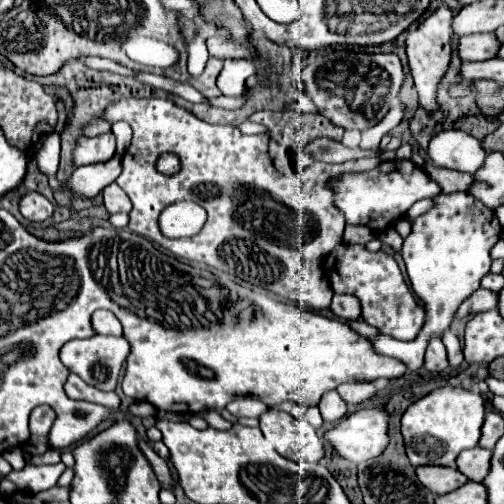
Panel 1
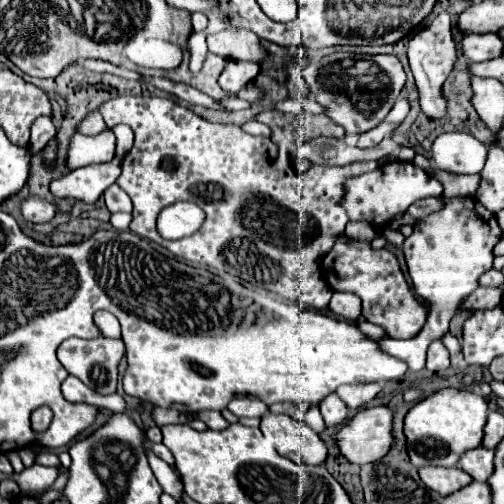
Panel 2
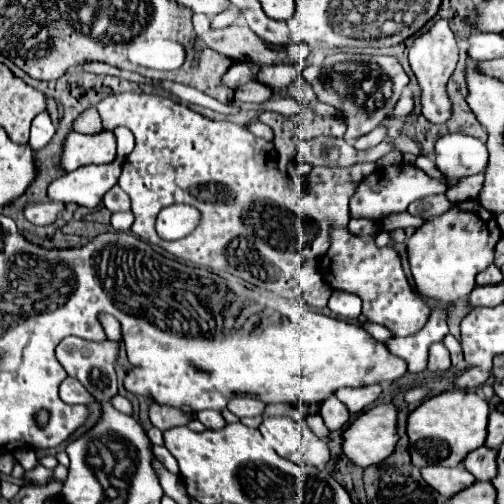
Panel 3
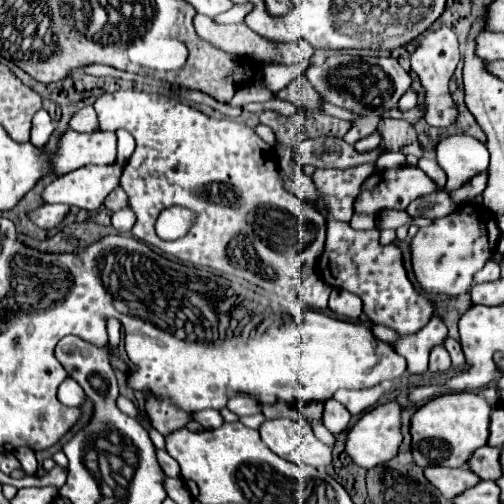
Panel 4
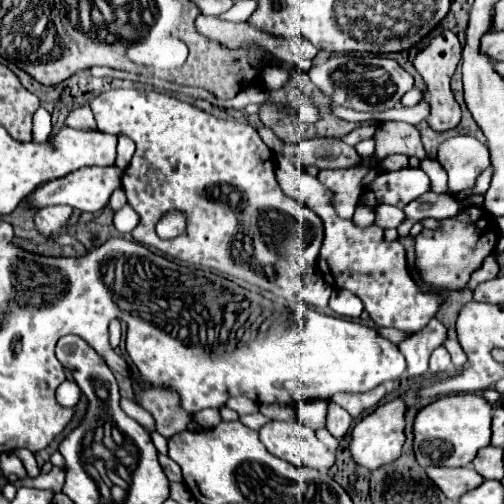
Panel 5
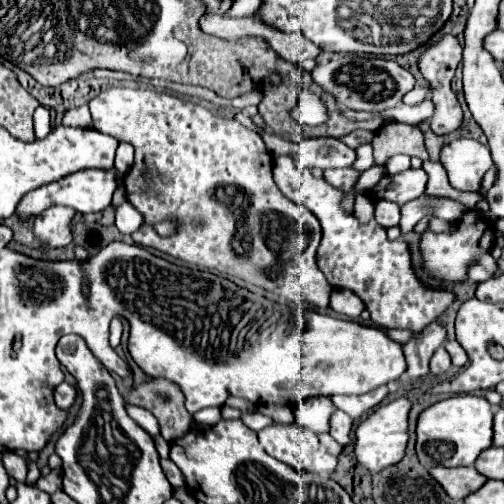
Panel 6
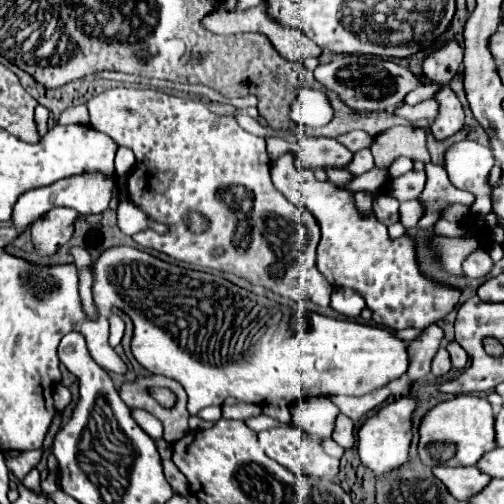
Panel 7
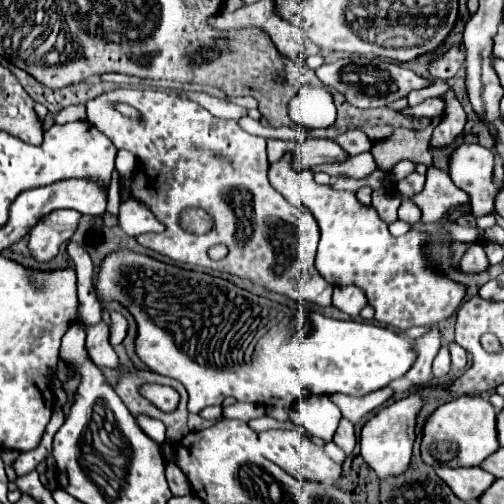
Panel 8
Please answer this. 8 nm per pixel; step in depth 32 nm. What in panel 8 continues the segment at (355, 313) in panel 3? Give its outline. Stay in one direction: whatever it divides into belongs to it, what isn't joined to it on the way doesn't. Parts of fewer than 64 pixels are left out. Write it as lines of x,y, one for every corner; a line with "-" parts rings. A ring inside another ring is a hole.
338,286
338,288
334,288
332,306
344,314
356,318
360,314
360,310
366,306
366,296
356,286

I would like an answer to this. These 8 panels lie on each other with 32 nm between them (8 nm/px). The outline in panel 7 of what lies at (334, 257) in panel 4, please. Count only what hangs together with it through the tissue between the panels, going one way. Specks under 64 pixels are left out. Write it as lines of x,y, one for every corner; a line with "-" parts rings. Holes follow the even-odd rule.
284,154
272,162
274,186
294,204
308,208
322,228
322,240
318,244
316,266
332,286
356,288
372,310
372,320
378,326
390,330
418,328
424,330
430,324
440,322
460,298
460,292
444,284
436,284
424,278
416,266
414,242
408,236
392,240
386,226
374,216
362,218
354,208
352,192
336,188
330,182
314,178
312,170
300,170
292,164
292,156

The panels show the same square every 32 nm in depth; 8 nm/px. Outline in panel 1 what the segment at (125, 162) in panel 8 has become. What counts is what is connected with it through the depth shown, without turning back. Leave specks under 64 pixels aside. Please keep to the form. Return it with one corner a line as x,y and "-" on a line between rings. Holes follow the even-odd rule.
120,120
120,122
114,122
114,124
112,124
112,132
114,132
116,140
118,140
118,150
116,150
116,154
122,156
124,150
128,148
128,144
130,144
132,128
130,128
128,122
122,122
122,120

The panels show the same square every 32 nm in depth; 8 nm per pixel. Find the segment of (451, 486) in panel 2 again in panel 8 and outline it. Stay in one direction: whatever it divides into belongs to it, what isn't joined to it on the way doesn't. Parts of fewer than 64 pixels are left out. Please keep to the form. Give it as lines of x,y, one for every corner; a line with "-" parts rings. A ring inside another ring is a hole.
440,466
436,468
436,476
440,476
460,500
476,500
494,482
494,476
478,466
474,468

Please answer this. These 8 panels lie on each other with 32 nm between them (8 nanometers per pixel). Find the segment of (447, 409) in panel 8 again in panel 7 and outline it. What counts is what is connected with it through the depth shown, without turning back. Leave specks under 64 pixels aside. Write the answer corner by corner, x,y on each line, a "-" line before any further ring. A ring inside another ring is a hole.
460,394
430,408
418,428
418,456
424,466
474,466
482,454
496,448
494,444
494,414
484,396

